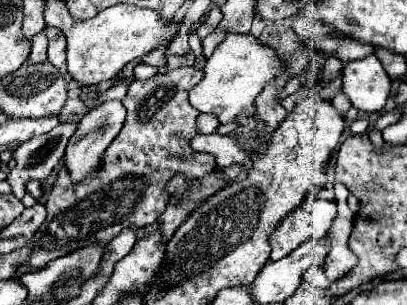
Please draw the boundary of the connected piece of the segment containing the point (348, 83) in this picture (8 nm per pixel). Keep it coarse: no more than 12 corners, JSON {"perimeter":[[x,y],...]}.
{"perimeter":[[375,54],[343,68],[357,110],[379,112],[391,80]]}

